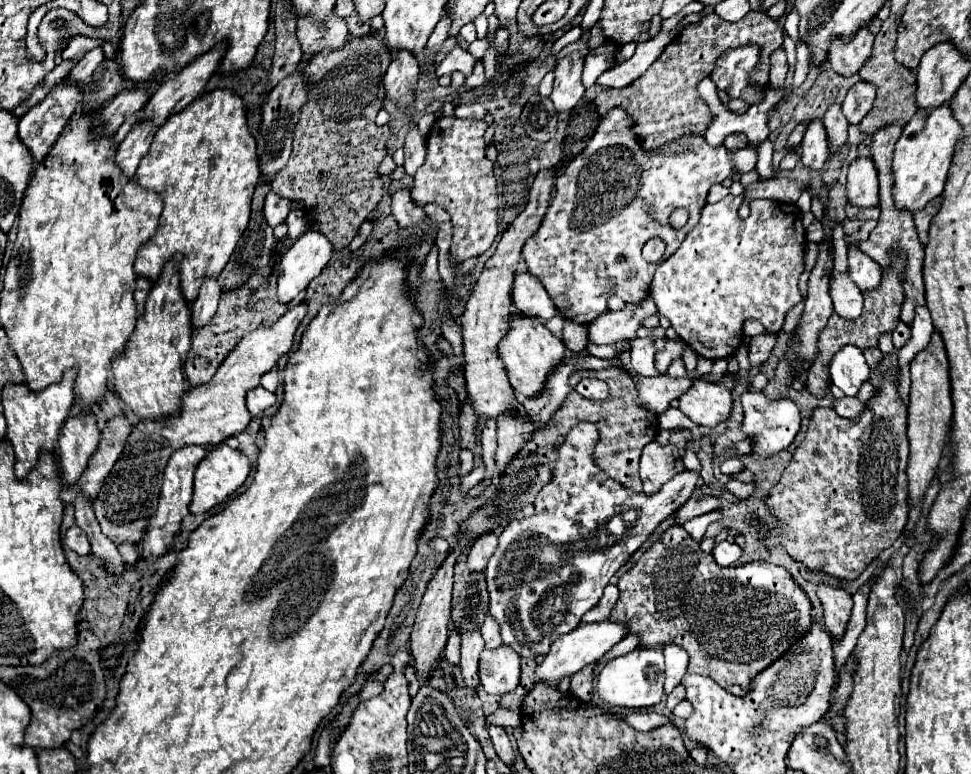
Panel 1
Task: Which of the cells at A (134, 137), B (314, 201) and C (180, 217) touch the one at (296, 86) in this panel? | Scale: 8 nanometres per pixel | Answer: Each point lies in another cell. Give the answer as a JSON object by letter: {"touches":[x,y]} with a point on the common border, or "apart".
{"A":"apart","B":{"touches":[295,123]},"C":{"touches":[257,157]}}

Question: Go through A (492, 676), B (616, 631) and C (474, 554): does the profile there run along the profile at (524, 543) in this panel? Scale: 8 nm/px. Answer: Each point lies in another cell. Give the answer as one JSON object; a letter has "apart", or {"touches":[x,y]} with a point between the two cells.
{"A":{"touches":[512,648]},"B":{"touches":[560,636]},"C":{"touches":[493,552]}}

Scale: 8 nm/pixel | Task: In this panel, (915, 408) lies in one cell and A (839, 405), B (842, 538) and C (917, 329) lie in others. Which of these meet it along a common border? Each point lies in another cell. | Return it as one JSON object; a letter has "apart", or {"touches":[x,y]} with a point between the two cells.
{"A":"apart","B":{"touches":[908,457]},"C":{"touches":[911,361]}}

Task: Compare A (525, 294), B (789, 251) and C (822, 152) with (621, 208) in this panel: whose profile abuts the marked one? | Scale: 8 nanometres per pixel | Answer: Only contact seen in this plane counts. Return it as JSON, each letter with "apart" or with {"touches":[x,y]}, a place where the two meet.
{"A":{"touches":[545,289]},"B":{"touches":[686,234]},"C":"apart"}

